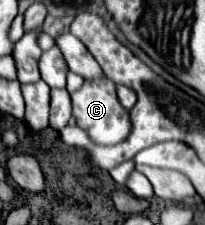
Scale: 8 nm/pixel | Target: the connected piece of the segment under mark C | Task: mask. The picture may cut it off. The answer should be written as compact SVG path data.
M98 77L98 79L88 79L84 85L74 91L72 95L72 115L76 117L78 127L82 127L86 133L96 143L102 145L114 145L120 143L128 133L130 133L130 121L128 121L128 111L122 109L116 97L116 83L110 77Z

